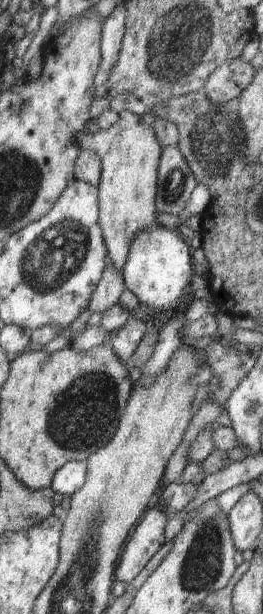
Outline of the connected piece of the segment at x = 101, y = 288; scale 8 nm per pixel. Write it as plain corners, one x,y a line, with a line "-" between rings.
108,259
102,278
92,293
89,302
90,312
94,314
106,312
114,304
118,304
120,295
125,289
126,286
121,271
114,268
112,262

